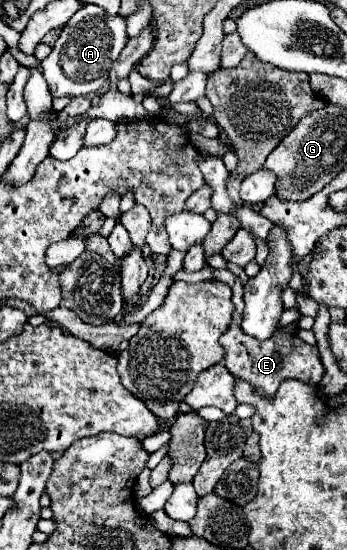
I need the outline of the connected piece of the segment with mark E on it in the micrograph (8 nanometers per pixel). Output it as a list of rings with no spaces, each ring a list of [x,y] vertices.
[[[215,270],[215,280],[227,284],[233,292],[233,304],[235,304],[235,314],[233,314],[233,324],[229,326],[229,330],[221,336],[221,346],[225,348],[225,358],[223,364],[225,368],[235,376],[241,378],[245,382],[249,382],[255,390],[255,394],[263,396],[263,398],[273,398],[279,384],[293,378],[293,380],[301,380],[305,384],[317,386],[325,374],[323,364],[319,360],[319,350],[315,346],[305,344],[303,340],[299,340],[297,334],[289,334],[283,328],[279,328],[269,340],[259,342],[259,340],[249,340],[249,336],[245,336],[239,328],[241,324],[241,308],[243,304],[243,284],[239,282],[239,278],[229,272],[229,270]]]

